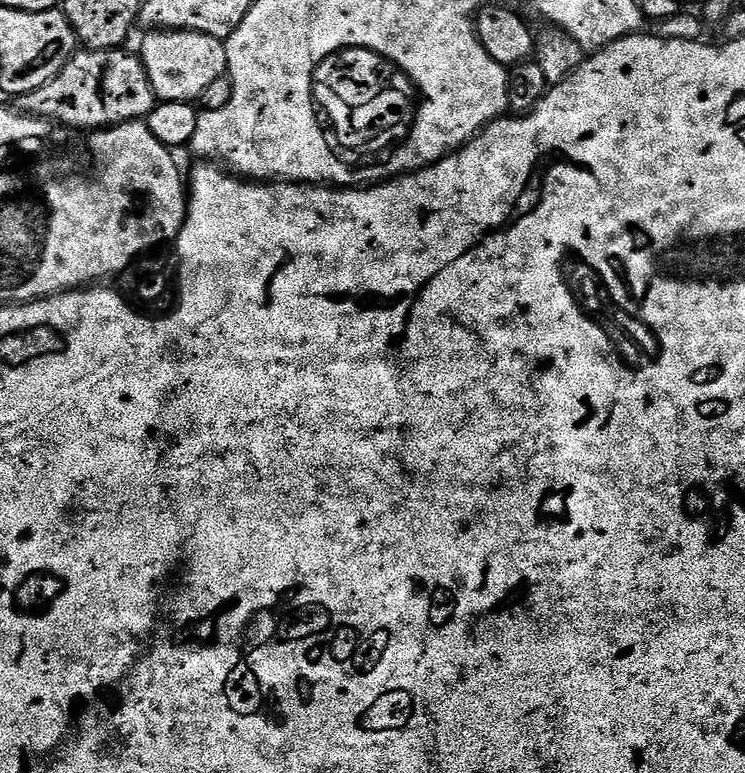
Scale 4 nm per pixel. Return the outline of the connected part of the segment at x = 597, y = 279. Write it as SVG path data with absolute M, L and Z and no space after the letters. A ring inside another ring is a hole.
M586 262L568 264L568 268L560 268L560 280L564 280L568 296L576 300L580 316L584 316L584 320L592 320L592 324L596 324L596 328L604 332L604 340L612 344L612 352L620 356L620 364L628 364L632 372L640 372L640 368L648 368L644 360L652 360L652 364L656 364L656 360L664 356L664 340L660 340L660 332L656 332L652 324L644 324L644 320L640 320L636 312L628 312L628 308L624 308L624 304L620 304L616 296L612 296L612 288L608 288L608 284L604 284L604 276L600 276L600 268L586 266ZM640 344L644 344L644 348L652 344L652 352L636 352Z

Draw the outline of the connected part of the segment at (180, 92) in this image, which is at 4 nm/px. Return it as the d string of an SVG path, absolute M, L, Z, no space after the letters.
M152 30L138 47L140 61L146 66L150 86L157 101L196 102L214 82L225 79L228 63L224 41L201 32Z

